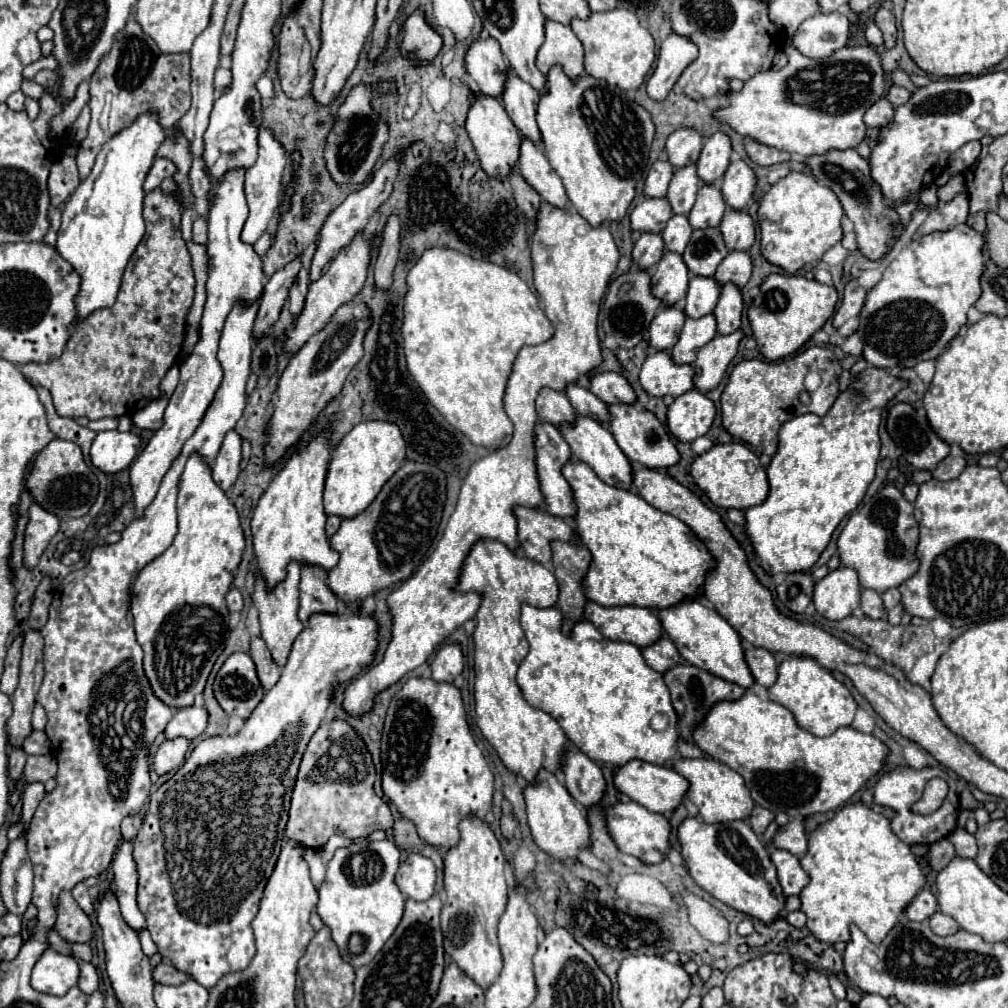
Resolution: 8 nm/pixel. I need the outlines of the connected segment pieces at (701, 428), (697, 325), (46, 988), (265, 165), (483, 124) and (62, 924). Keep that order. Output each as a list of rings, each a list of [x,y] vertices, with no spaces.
[[[691,389],[691,391],[683,393],[681,397],[677,397],[669,405],[669,411],[667,411],[669,431],[673,433],[673,437],[677,441],[683,441],[683,443],[693,443],[697,437],[703,437],[709,431],[713,419],[715,419],[715,405],[713,405],[713,401],[707,395],[703,395],[701,391],[697,391],[697,389]]]
[[[705,315],[701,319],[687,319],[677,345],[671,349],[671,359],[679,365],[691,365],[697,351],[717,335],[715,325],[717,321],[713,315]]]
[[[47,949],[33,967],[31,987],[39,993],[65,995],[79,981],[79,965],[71,955]]]
[[[261,129],[259,131],[259,157],[257,157],[255,165],[245,173],[245,197],[247,197],[247,205],[249,205],[249,217],[243,225],[241,239],[247,245],[253,245],[267,231],[269,219],[273,217],[275,209],[279,207],[285,163],[287,163],[287,157],[285,157],[283,145],[275,141],[275,137],[269,129]]]
[[[473,95],[471,97],[471,107],[467,111],[467,121],[465,129],[473,141],[473,147],[477,151],[477,157],[481,161],[481,167],[489,177],[505,177],[509,171],[517,165],[519,159],[519,145],[521,145],[521,135],[517,127],[511,123],[507,111],[503,109],[501,101],[497,97],[489,95]]]
[[[69,891],[59,893],[57,921],[53,929],[57,929],[57,933],[69,943],[91,941],[91,921],[83,913],[83,909],[77,905],[77,901],[71,897]]]

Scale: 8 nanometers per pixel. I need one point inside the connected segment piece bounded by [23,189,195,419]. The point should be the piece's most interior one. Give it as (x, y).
(114, 360)

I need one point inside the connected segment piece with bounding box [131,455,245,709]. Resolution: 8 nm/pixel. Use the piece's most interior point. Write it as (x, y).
(178, 606)

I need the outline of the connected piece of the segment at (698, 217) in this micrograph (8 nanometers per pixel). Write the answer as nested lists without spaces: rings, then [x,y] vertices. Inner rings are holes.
[[[703,185],[697,193],[697,201],[689,213],[689,223],[693,229],[719,227],[725,213],[725,201],[715,185]]]

